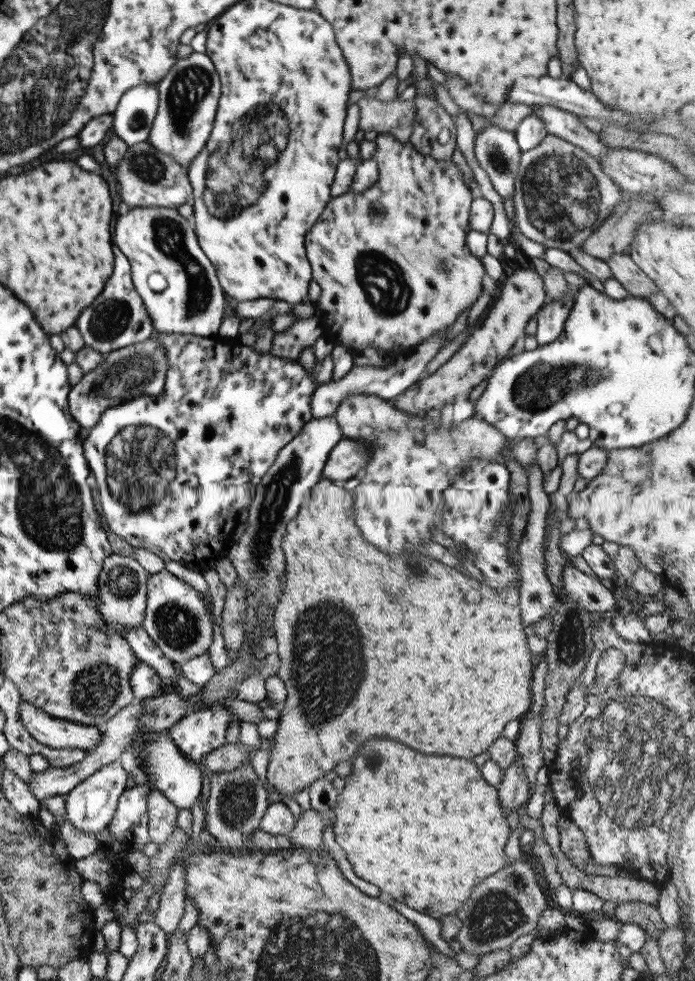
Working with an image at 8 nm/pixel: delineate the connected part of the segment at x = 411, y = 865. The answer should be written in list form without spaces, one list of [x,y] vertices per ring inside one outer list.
[[[369,740],[353,758],[353,770],[351,770],[351,774],[345,777],[344,786],[341,792],[337,794],[333,812],[333,838],[341,847],[340,850],[345,851],[345,857],[354,874],[361,880],[377,886],[382,896],[387,896],[390,899],[396,898],[407,908],[413,908],[413,910],[427,914],[431,918],[437,919],[441,916],[455,914],[463,906],[463,902],[469,898],[475,884],[479,885],[481,880],[485,880],[487,876],[491,876],[507,864],[504,847],[511,830],[507,825],[501,805],[499,805],[497,788],[483,780],[479,768],[471,760],[455,760],[449,756],[423,756],[423,754],[413,752],[411,748],[397,744],[393,740]]]

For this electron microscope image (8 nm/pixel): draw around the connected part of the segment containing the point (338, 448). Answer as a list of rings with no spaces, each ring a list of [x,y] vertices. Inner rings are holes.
[[[349,438],[339,439],[339,442],[329,451],[321,471],[322,478],[343,484],[349,478],[357,476],[367,463],[366,452],[361,442]]]

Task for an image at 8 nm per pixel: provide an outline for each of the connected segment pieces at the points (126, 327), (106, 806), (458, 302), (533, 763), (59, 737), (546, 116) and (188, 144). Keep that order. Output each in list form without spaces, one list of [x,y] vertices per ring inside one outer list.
[[[112,244],[114,258],[114,270],[105,281],[103,290],[93,299],[89,306],[85,306],[74,327],[81,334],[84,346],[105,354],[111,350],[117,350],[133,343],[139,343],[153,334],[153,324],[147,316],[147,310],[134,288],[130,276],[130,264],[127,258],[119,252],[119,248]]]
[[[113,761],[96,770],[64,795],[64,810],[69,824],[81,832],[101,832],[113,818],[119,795],[126,789],[127,773],[120,762]]]
[[[379,133],[375,138],[376,152],[374,160],[379,170],[379,176],[373,184],[359,192],[347,191],[343,194],[331,197],[321,214],[317,216],[313,227],[304,236],[304,251],[310,264],[311,278],[319,285],[320,295],[314,302],[315,310],[321,313],[320,326],[329,328],[333,332],[337,343],[345,346],[371,345],[373,347],[393,350],[393,348],[409,348],[415,346],[423,339],[429,339],[434,332],[443,331],[451,326],[457,316],[471,306],[481,293],[481,283],[485,272],[480,260],[477,260],[469,248],[465,246],[466,235],[469,229],[470,202],[473,194],[465,186],[463,175],[450,161],[437,161],[429,156],[417,153],[409,142],[397,142],[384,133]]]
[[[541,710],[530,718],[521,719],[518,737],[514,741],[516,755],[521,757],[521,763],[525,767],[525,775],[527,775],[527,782],[529,784],[529,794],[534,790],[537,770],[543,764],[539,736],[541,722]]]
[[[20,699],[17,710],[18,719],[25,730],[39,744],[49,746],[49,748],[80,748],[89,752],[101,743],[101,735],[103,734],[101,734],[99,727],[53,719],[23,699]]]
[[[532,105],[535,111],[531,116],[537,116],[542,121],[544,130],[552,136],[569,142],[584,150],[593,159],[601,159],[607,150],[600,138],[589,132],[575,115],[561,111],[548,105]]]
[[[191,52],[185,58],[177,58],[169,72],[159,81],[158,90],[158,112],[153,120],[151,131],[147,142],[158,152],[163,152],[178,163],[191,163],[191,160],[201,151],[208,140],[212,123],[220,98],[220,80],[211,62],[211,59],[203,52]]]

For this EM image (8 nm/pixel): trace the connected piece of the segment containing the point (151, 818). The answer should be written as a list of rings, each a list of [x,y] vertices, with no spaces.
[[[152,789],[147,796],[147,832],[155,844],[164,844],[173,832],[177,806],[163,796],[157,789]]]

